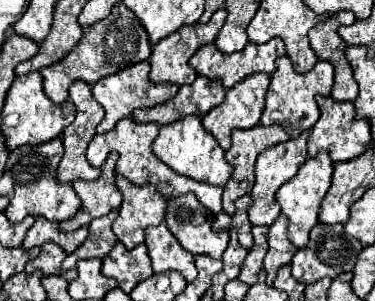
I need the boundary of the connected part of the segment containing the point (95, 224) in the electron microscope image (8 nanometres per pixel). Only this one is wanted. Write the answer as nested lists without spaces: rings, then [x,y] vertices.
[[[111,210],[109,214],[97,218],[97,220],[93,220],[89,224],[89,236],[87,236],[87,240],[75,252],[71,252],[63,260],[63,268],[65,270],[75,268],[75,262],[81,260],[81,258],[105,258],[109,254],[109,250],[117,242],[115,234],[111,232],[111,224],[117,218],[117,214],[119,214],[117,210]]]

